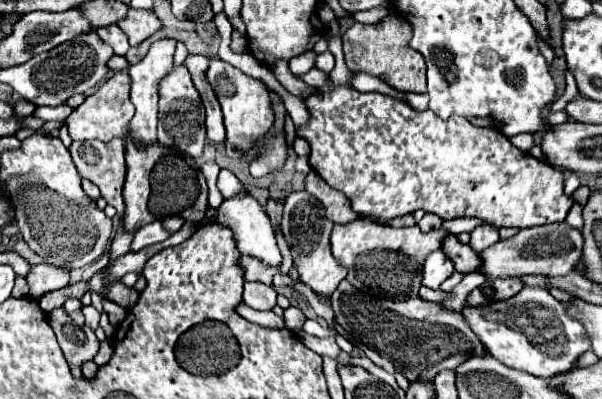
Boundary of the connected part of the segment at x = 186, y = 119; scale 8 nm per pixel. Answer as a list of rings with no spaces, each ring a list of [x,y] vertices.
[[[177,66],[159,82],[159,142],[193,158],[201,158],[205,138],[205,108],[199,92],[191,82],[189,70],[185,66]]]

